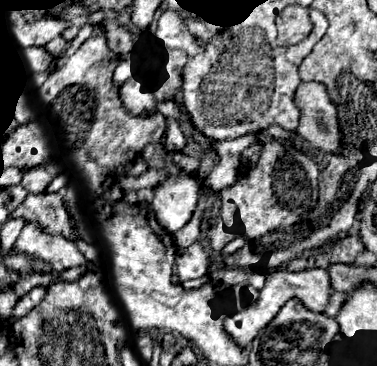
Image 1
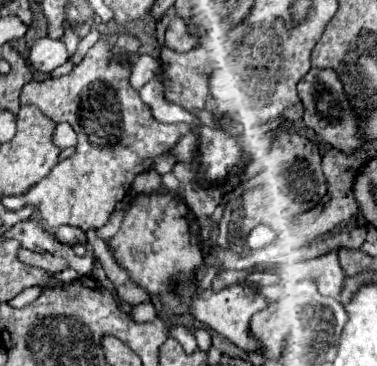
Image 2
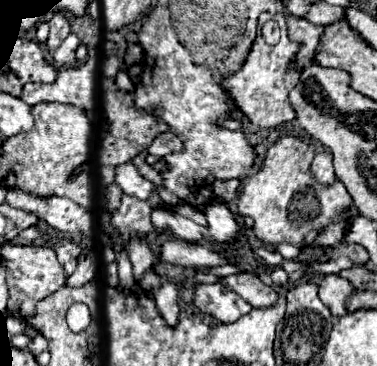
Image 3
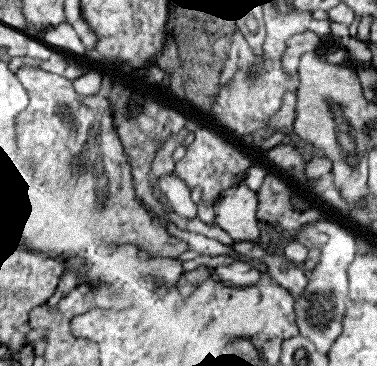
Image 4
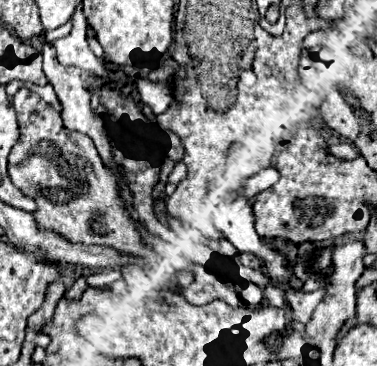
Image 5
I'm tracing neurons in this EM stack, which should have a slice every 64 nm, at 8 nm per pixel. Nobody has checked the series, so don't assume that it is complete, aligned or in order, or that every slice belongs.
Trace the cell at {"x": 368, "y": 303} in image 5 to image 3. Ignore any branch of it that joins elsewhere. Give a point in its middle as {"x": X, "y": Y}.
{"x": 335, "y": 291}

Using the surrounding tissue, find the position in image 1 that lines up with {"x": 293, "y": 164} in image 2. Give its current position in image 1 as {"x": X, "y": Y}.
{"x": 287, "y": 177}

